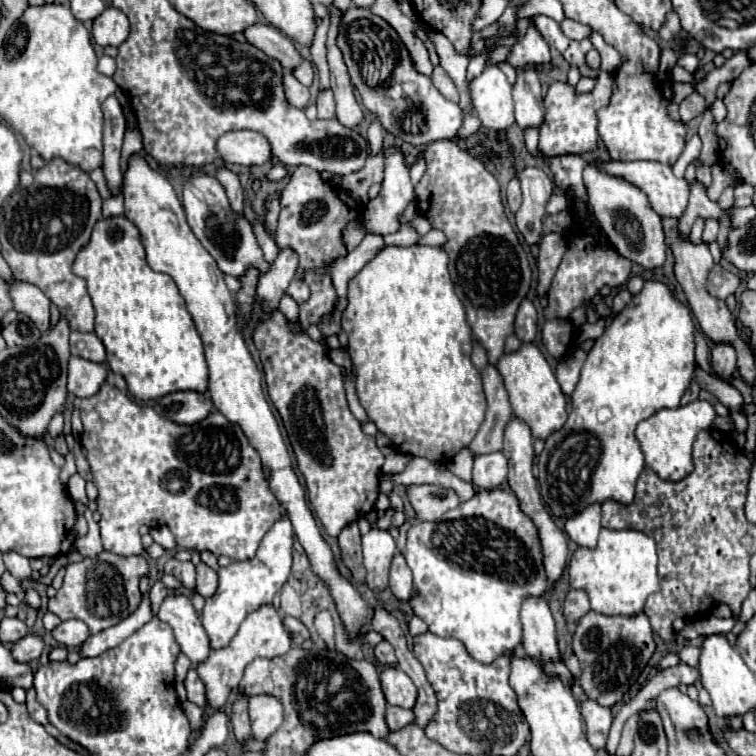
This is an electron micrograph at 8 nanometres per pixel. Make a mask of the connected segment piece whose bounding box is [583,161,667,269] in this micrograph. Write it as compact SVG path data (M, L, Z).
M591 161L583 169L583 183L587 187L587 197L589 197L589 207L599 221L603 233L607 235L609 243L619 251L619 255L627 257L633 263L639 263L647 269L659 267L665 263L665 235L661 227L661 217L653 211L651 203L647 201L647 195L633 183L609 175L601 169L599 161Z

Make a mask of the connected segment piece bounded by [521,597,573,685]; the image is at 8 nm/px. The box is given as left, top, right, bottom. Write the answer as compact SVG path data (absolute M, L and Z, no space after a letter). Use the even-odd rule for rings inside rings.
M525 597L521 605L521 625L525 653L539 659L547 673L557 673L563 683L569 685L573 681L573 675L559 659L555 621L545 597Z

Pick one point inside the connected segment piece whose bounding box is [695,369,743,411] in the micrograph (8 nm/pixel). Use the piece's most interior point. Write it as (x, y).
(727, 394)

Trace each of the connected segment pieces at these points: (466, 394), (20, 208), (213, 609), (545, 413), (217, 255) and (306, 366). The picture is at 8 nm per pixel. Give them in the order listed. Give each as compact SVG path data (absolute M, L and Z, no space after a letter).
M419 243L411 247L383 247L349 281L347 307L341 319L341 327L349 337L351 361L357 367L357 395L369 419L393 441L397 451L439 463L451 461L461 447L471 443L487 411L483 383L471 363L473 333L455 295L447 265L449 257L441 247Z
M53 157L47 161L41 169L33 173L33 183L25 189L15 191L7 205L3 207L3 225L1 225L1 255L11 267L15 279L21 279L25 283L37 285L61 311L65 311L65 317L69 319L69 327L73 331L93 331L93 305L91 297L87 293L85 281L77 275L73 275L71 265L75 261L77 251L89 241L93 225L97 219L101 219L101 205L103 199L91 181L89 173L81 171L77 165L71 165L63 161L61 157Z
M281 517L263 537L257 555L251 561L233 561L227 567L221 567L219 573L219 589L213 597L209 597L201 611L201 623L211 641L211 649L227 647L233 635L239 629L239 623L247 613L257 607L271 603L275 593L285 585L291 569L291 547L293 547L293 529L287 517Z
M521 345L519 351L507 353L499 359L497 371L501 373L505 381L505 389L509 393L511 409L517 419L525 419L529 423L529 429L533 431L533 439L547 439L553 431L561 429L567 421L567 401L565 395L555 379L555 373L551 371L549 363L545 361L543 353L533 345Z
M201 173L191 177L183 189L183 207L185 207L187 221L189 221L189 227L193 229L195 237L211 253L217 267L225 275L241 277L241 275L245 275L245 271L249 267L257 267L257 271L261 275L265 275L269 271L271 265L263 257L263 251L253 235L253 227L247 223L245 217L237 217L233 213L233 209L227 203L225 189L215 177L201 175Z
M273 311L269 313L269 317L257 319L253 329L253 343L263 363L269 399L283 419L297 457L297 467L305 477L309 501L325 531L331 537L337 537L345 525L359 517L365 517L375 507L375 499L379 493L377 473L383 465L383 453L377 449L375 439L371 435L365 435L361 423L351 415L339 367L331 361L323 345L307 335L299 321L289 321L281 311Z

